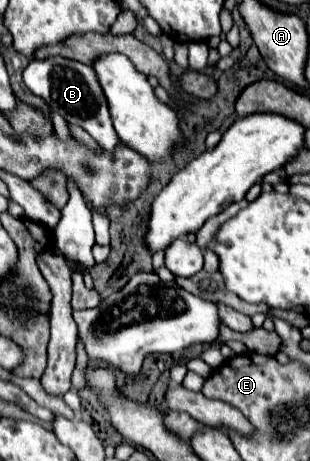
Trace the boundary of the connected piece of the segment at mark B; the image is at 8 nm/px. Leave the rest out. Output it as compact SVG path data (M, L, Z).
M48 57L44 61L30 61L30 65L24 69L24 83L34 95L44 97L50 103L50 107L56 113L60 113L68 123L80 125L84 131L88 131L104 151L112 153L116 149L118 137L112 127L108 103L100 89L96 73L90 65L66 57Z

